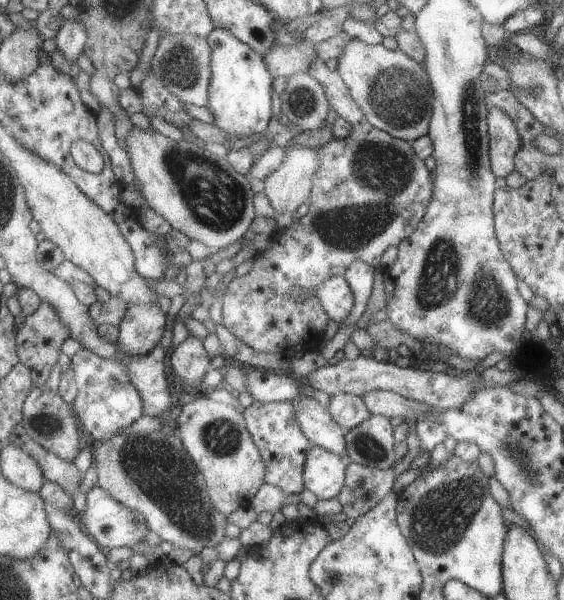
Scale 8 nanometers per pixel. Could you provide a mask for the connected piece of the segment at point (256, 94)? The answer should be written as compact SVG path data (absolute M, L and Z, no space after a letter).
M216 28L208 37L208 42L213 72L208 107L216 117L214 125L232 135L233 139L266 133L272 119L272 83L275 77L265 58L228 29Z

